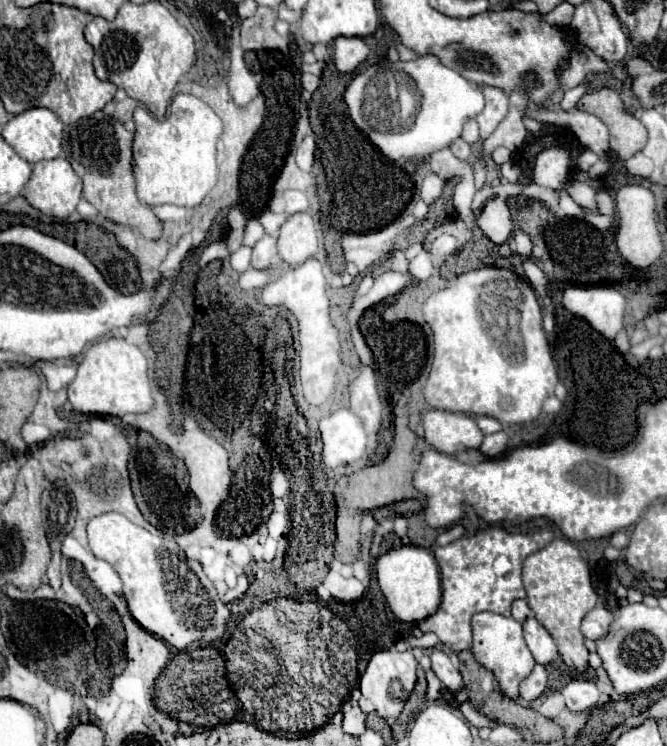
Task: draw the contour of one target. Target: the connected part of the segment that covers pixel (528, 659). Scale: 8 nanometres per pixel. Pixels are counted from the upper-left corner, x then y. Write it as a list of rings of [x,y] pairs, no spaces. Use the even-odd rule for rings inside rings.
[[[493,612],[475,614],[471,626],[473,626],[473,648],[471,648],[471,652],[475,654],[477,662],[495,674],[503,694],[517,700],[519,682],[523,678],[527,678],[531,674],[533,666],[535,666],[535,660],[533,660],[531,652],[525,644],[525,638],[523,638],[523,626],[519,622],[515,622],[513,618],[495,616]]]

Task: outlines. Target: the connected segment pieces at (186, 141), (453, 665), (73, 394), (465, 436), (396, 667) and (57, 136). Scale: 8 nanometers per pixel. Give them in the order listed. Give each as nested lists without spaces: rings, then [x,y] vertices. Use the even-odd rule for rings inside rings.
[[[177,94],[171,112],[165,118],[159,120],[139,106],[133,120],[137,128],[133,140],[133,172],[139,200],[147,206],[177,204],[193,208],[201,204],[207,192],[217,184],[215,142],[223,132],[221,118],[201,98]]]
[[[433,648],[431,652],[431,664],[433,664],[433,672],[437,674],[437,678],[445,684],[445,688],[449,692],[461,692],[465,690],[461,672],[459,672],[459,660],[456,654],[445,654],[439,648]]]
[[[103,338],[95,342],[77,366],[77,376],[67,386],[69,402],[73,410],[83,414],[109,414],[125,416],[149,412],[153,408],[153,398],[149,390],[147,360],[141,350],[133,344],[127,344],[123,338]]]
[[[429,410],[423,418],[425,442],[443,454],[457,454],[463,450],[479,448],[483,432],[473,416],[455,414],[447,410]]]
[[[383,650],[383,652],[375,652],[367,664],[365,674],[359,680],[359,688],[361,688],[361,700],[359,706],[365,714],[369,712],[377,712],[381,718],[385,718],[387,722],[395,722],[397,716],[401,714],[413,686],[415,686],[415,668],[417,668],[417,660],[413,658],[411,652],[397,652],[397,650]]]
[[[31,108],[13,116],[1,134],[15,152],[35,164],[39,160],[51,160],[61,156],[63,122],[49,108]]]

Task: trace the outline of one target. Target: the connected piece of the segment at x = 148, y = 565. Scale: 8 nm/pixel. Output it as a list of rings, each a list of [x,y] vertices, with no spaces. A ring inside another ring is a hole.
[[[117,512],[95,516],[87,524],[87,534],[89,546],[97,558],[89,554],[83,568],[87,570],[93,586],[103,594],[115,584],[115,590],[122,592],[127,600],[131,616],[137,618],[147,632],[163,638],[177,650],[185,650],[195,642],[209,646],[223,638],[231,612],[227,604],[221,602],[215,586],[203,574],[201,564],[187,560],[185,552],[179,550],[175,542],[149,534],[145,528],[135,526]]]

